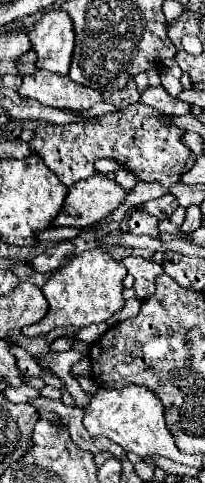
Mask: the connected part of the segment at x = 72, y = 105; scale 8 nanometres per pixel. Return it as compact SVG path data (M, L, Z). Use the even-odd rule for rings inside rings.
M38 69L32 75L24 75L18 91L24 97L36 99L46 107L72 109L72 111L86 111L94 103L102 101L100 91L78 85L68 75L56 75L44 69Z

